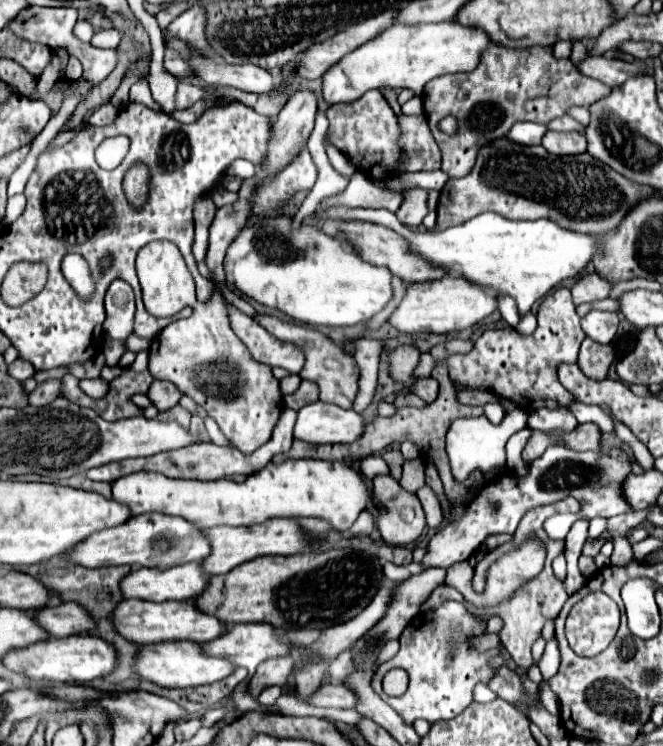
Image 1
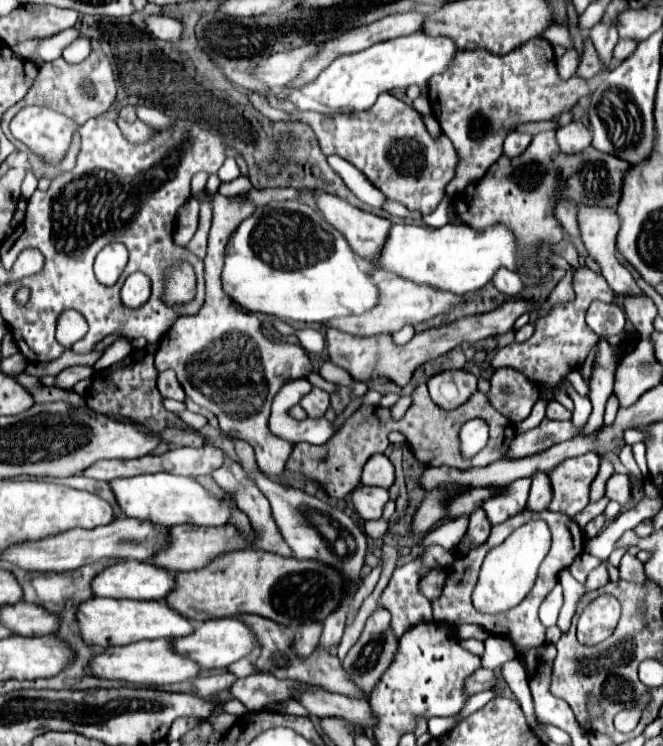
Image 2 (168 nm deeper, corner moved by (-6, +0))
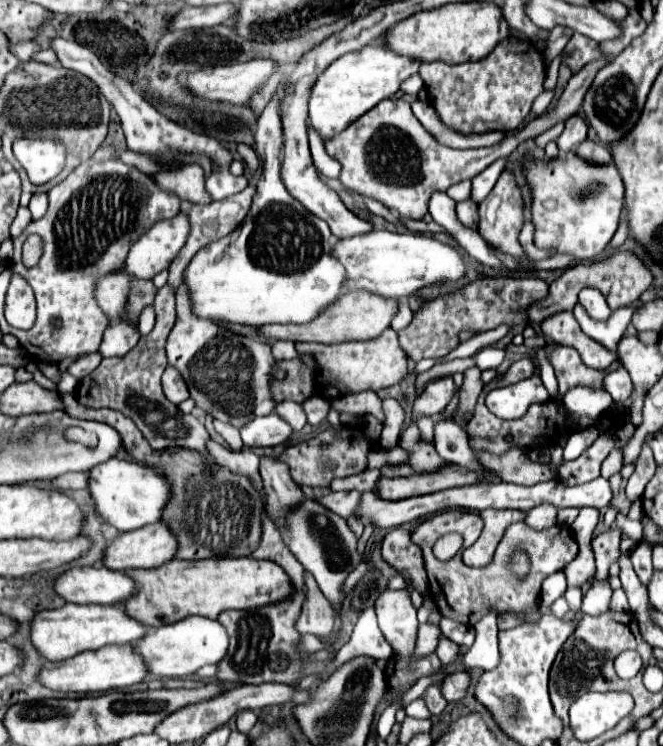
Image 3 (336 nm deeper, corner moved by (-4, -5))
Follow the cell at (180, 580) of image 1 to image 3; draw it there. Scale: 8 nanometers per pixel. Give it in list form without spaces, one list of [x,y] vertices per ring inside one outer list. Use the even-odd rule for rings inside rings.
[[[70,567],[54,581],[54,591],[68,603],[76,605],[88,605],[88,603],[102,603],[102,605],[114,605],[126,601],[130,595],[134,595],[134,583],[122,573],[122,571],[110,571],[106,567]]]

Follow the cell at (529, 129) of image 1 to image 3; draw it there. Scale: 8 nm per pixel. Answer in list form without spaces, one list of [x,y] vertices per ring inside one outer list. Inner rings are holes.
[[[498,159],[472,179],[472,201],[474,203],[480,203],[486,199],[486,195],[492,191],[494,183],[502,171],[504,171],[504,159]]]

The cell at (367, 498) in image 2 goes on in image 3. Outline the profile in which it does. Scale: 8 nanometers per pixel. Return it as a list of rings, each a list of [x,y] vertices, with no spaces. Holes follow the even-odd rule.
[[[340,491],[340,493],[328,493],[326,497],[320,497],[318,503],[322,503],[330,511],[334,511],[336,515],[342,515],[346,519],[346,517],[354,515],[358,499],[360,499],[358,491]]]

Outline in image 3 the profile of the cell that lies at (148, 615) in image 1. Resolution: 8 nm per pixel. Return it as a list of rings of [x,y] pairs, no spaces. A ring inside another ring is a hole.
[[[66,603],[60,609],[36,611],[30,623],[30,641],[38,653],[48,661],[64,661],[86,649],[100,649],[106,645],[136,643],[146,635],[146,627],[124,613],[120,605],[74,605]]]

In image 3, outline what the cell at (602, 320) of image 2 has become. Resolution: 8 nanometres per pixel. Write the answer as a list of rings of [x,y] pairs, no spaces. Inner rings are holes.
[[[584,287],[578,293],[578,303],[588,311],[588,315],[592,319],[598,319],[598,321],[606,321],[610,317],[610,313],[612,313],[606,299],[604,299],[604,295],[598,289]]]

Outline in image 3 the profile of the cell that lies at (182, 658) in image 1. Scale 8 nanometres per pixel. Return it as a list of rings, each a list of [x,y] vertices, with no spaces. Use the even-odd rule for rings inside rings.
[[[108,645],[102,649],[82,651],[70,659],[58,661],[58,663],[44,663],[38,681],[40,685],[52,689],[52,691],[64,691],[64,693],[106,693],[110,689],[122,689],[136,685],[138,681],[144,681],[148,675],[146,663],[138,659],[138,655],[132,653],[130,645]]]

